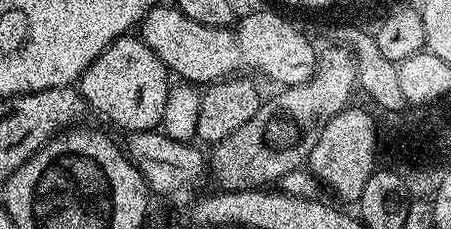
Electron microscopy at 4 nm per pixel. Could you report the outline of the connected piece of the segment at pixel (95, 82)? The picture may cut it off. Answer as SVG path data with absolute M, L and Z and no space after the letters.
M127 35L117 37L109 47L106 48L90 64L76 82L76 88L86 100L87 106L94 109L102 117L107 117L118 129L126 129L127 134L157 130L164 119L164 107L168 107L168 95L172 88L172 77L166 68L166 64L148 47L141 36Z

